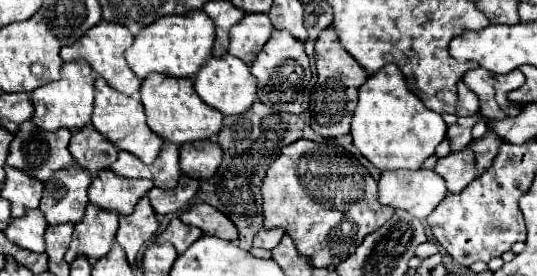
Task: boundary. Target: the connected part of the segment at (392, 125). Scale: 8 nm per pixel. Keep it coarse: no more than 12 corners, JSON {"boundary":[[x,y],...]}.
{"boundary":[[397,65],[359,89],[351,137],[379,171],[415,171],[445,139]]}

